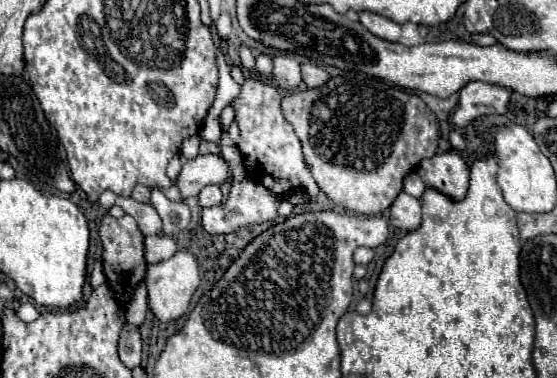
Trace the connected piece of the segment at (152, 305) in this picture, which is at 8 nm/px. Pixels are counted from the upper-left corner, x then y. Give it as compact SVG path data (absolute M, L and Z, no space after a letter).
M177 251L167 261L147 265L147 273L145 273L143 281L149 291L149 311L155 315L155 319L159 319L163 323L175 321L187 313L189 301L191 301L195 289L199 287L201 279L199 279L199 271L197 271L197 259L189 251Z

